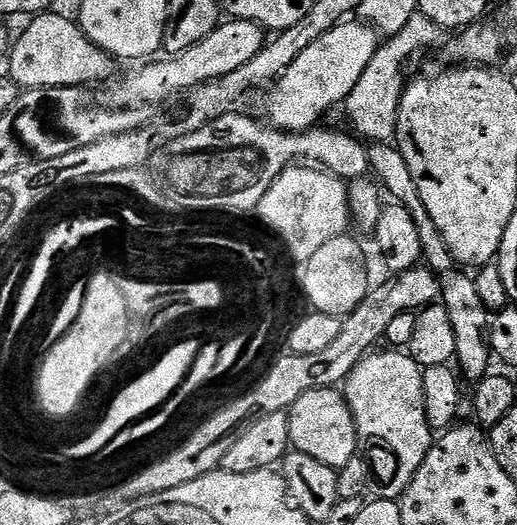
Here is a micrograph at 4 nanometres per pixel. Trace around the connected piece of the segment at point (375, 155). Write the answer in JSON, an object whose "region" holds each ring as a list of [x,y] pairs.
{"region":[[[372,141],[368,145],[368,152],[374,177],[375,175],[378,177],[375,178],[380,182],[386,193],[388,193],[387,191],[390,192],[391,198],[396,203],[403,204],[413,215],[417,234],[421,237],[424,263],[429,266],[437,266],[439,271],[441,303],[449,314],[449,320],[453,322],[453,338],[457,338],[455,360],[457,361],[458,371],[464,377],[467,375],[471,382],[478,382],[488,375],[490,368],[487,367],[493,364],[493,353],[489,335],[489,313],[486,306],[481,302],[481,297],[477,295],[475,277],[464,271],[462,267],[453,266],[454,260],[451,252],[445,246],[444,239],[441,238],[440,231],[437,230],[433,218],[425,209],[425,204],[421,201],[421,196],[417,191],[417,184],[413,181],[413,174],[410,173],[408,163],[405,162],[405,158],[399,152],[398,147],[388,141]]]}

